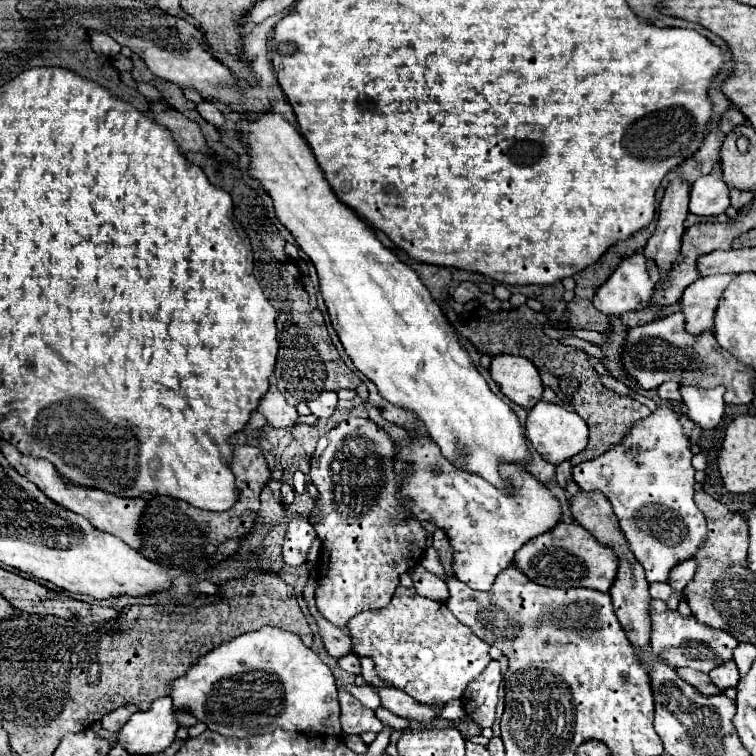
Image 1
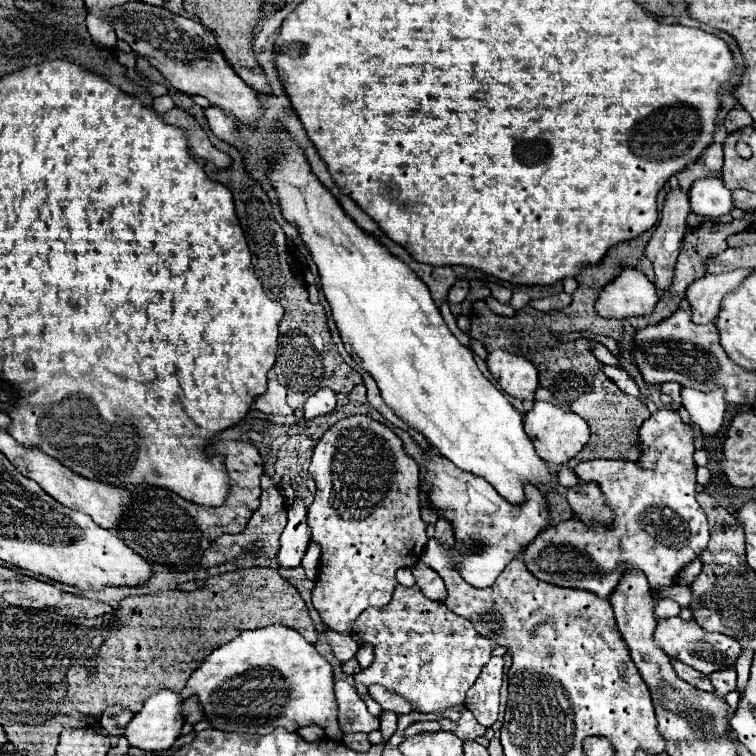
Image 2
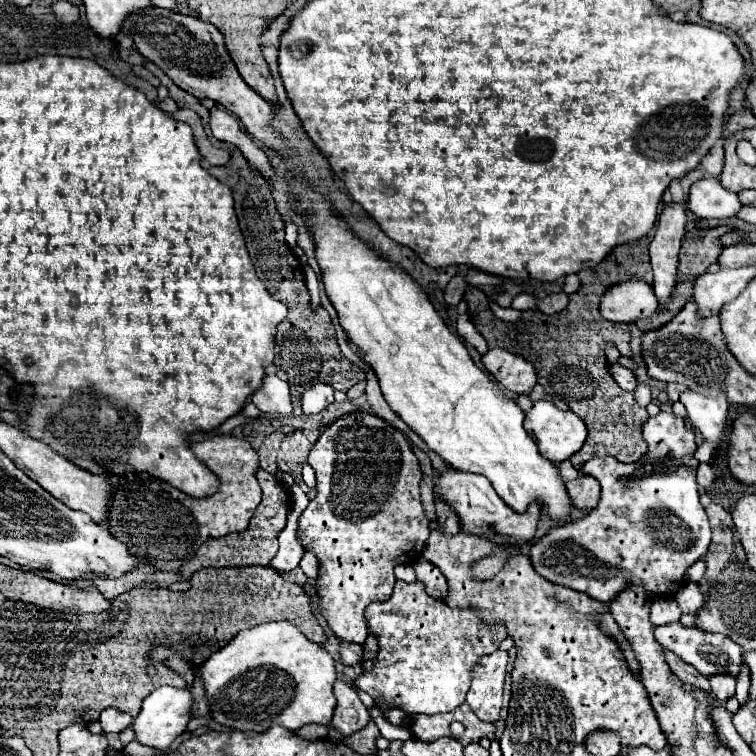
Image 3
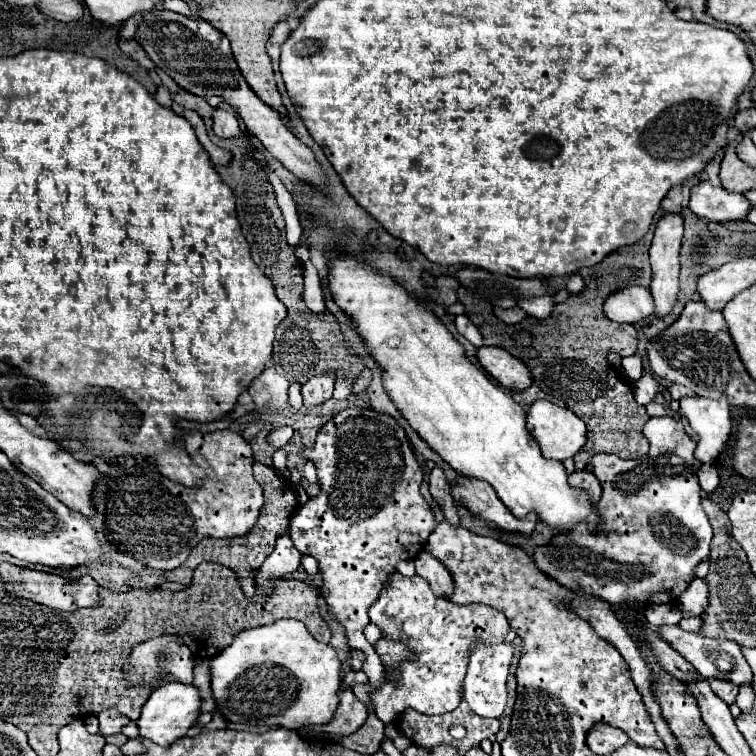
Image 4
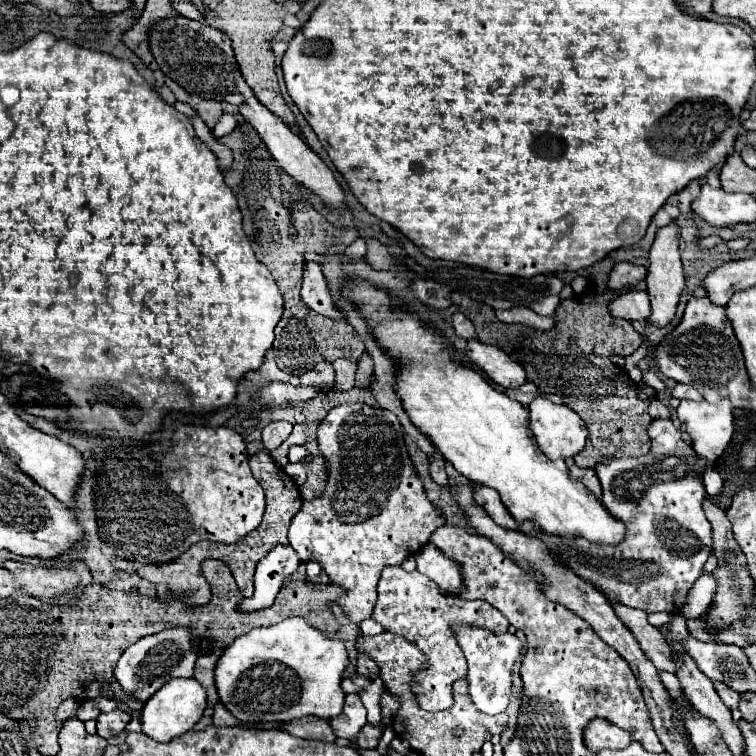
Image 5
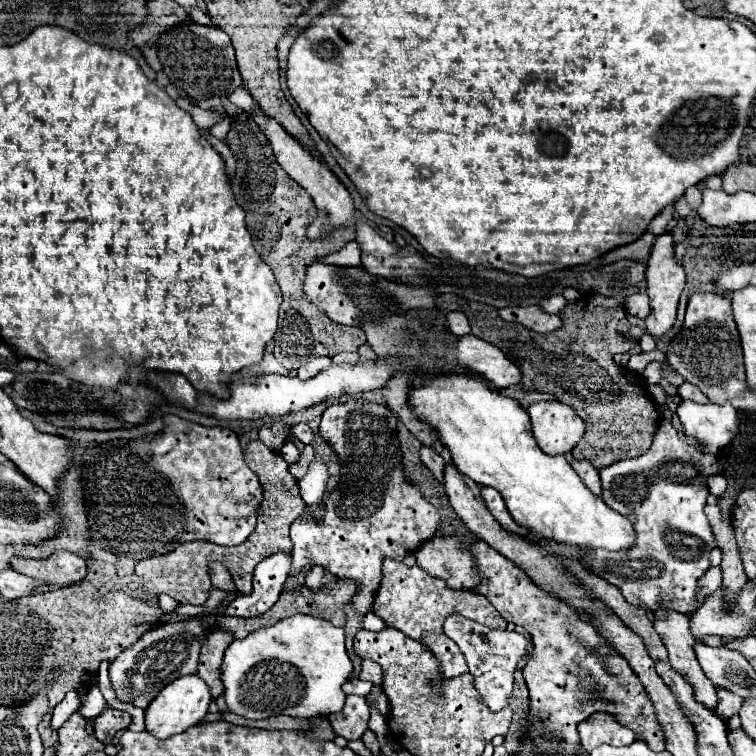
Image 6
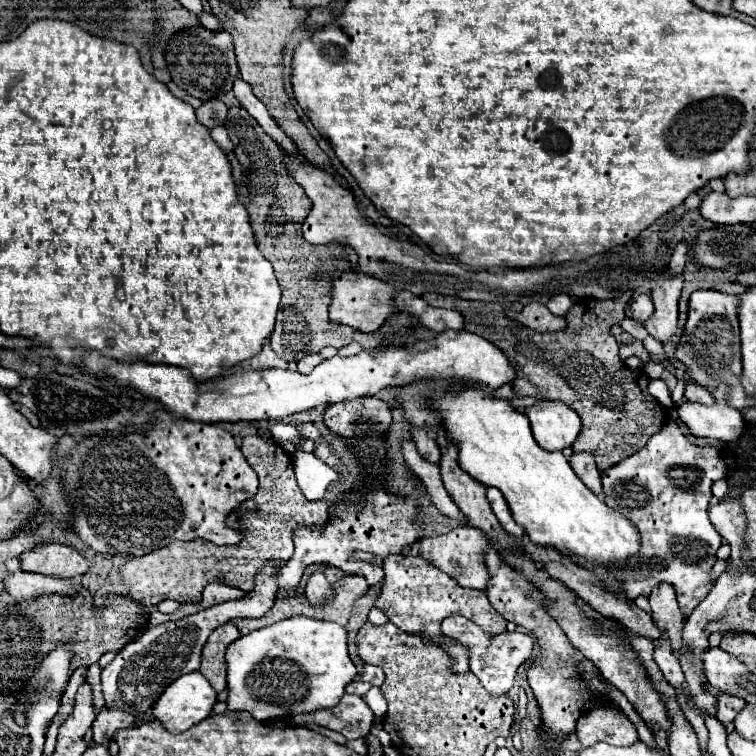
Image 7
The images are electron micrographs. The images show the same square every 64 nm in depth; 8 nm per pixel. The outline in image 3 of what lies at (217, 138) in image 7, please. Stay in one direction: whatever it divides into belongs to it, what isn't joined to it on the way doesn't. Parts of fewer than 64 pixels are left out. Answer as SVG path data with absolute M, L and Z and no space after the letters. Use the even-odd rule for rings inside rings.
M214 106L214 108L210 110L210 128L212 128L212 136L214 136L214 138L220 138L220 140L224 140L224 142L234 144L234 146L244 154L244 158L246 158L252 166L256 166L260 172L268 174L268 170L272 170L270 164L268 164L266 154L264 154L264 152L254 144L254 140L240 128L238 120L236 120L230 112L226 112L224 108Z

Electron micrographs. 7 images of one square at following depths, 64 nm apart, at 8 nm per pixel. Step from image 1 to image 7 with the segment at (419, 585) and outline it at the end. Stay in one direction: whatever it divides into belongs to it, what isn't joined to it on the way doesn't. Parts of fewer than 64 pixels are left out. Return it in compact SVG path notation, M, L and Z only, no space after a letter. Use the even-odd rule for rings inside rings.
M462 526L444 536L422 538L420 540L420 556L424 560L428 560L434 568L440 568L444 574L452 576L462 588L484 590L488 584L488 570L486 570L484 554L482 554L484 546L490 546L490 544L480 530L476 530L472 526Z

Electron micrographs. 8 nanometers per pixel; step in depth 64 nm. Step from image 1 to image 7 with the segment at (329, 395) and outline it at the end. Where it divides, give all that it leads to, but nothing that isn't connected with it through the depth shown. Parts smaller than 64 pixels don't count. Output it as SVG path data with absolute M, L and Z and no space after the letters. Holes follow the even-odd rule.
M306 354L300 362L298 362L298 372L300 374L308 374L312 372L312 368L316 368L316 364L324 362L324 358L320 354Z

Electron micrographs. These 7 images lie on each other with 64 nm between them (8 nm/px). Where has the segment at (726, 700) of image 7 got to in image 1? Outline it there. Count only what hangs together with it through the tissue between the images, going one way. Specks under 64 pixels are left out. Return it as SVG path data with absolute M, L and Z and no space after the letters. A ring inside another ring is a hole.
M730 660L728 664L716 666L716 668L710 672L710 678L712 678L712 682L714 682L720 690L726 690L726 688L730 688L730 686L736 686L738 680L740 680L736 662Z

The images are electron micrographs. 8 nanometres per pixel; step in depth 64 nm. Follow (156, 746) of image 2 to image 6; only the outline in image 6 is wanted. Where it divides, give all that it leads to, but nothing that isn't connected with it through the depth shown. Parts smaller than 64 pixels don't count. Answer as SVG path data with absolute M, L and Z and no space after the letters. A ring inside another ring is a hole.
M196 674L176 678L166 688L162 688L160 694L146 708L146 712L144 712L144 716L146 716L146 732L150 732L150 734L154 734L156 738L162 738L162 740L166 740L166 738L170 738L174 734L180 734L186 728L196 726L198 722L204 720L204 716L208 712L208 706L210 706L210 700L212 698L210 698L208 686Z

